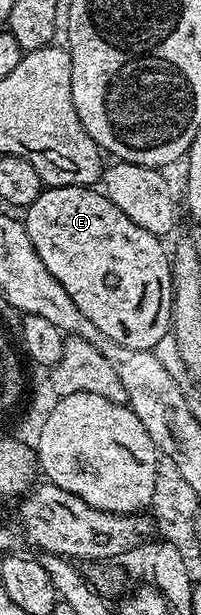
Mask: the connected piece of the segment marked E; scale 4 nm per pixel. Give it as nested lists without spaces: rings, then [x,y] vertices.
[[[87,186],[41,190],[22,221],[50,276],[70,292],[78,312],[118,344],[153,351],[172,325],[172,263],[159,237],[134,224],[107,195]]]

